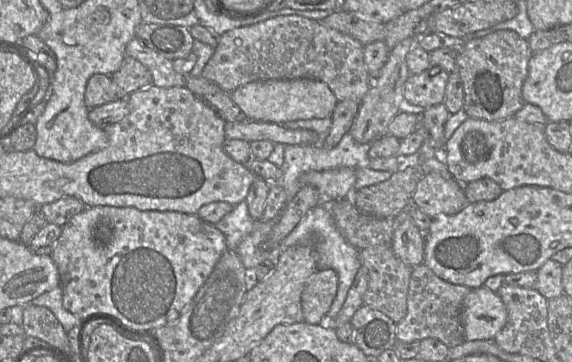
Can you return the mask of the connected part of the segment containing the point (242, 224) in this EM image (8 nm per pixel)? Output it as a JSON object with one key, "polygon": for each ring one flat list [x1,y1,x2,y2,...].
{"polygon":[[242,201,214,225,224,234,227,248,237,251,242,240,252,231,254,222,246,201]]}

